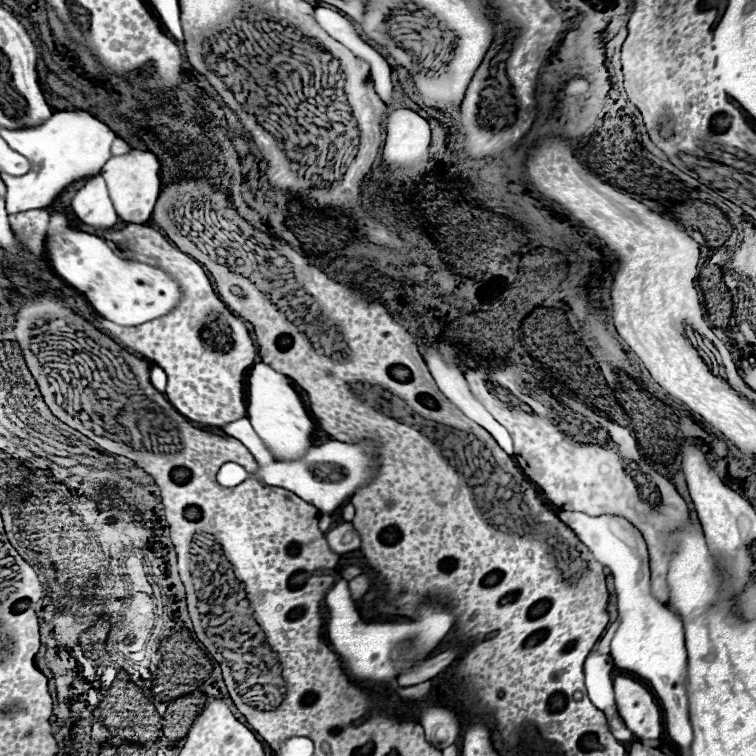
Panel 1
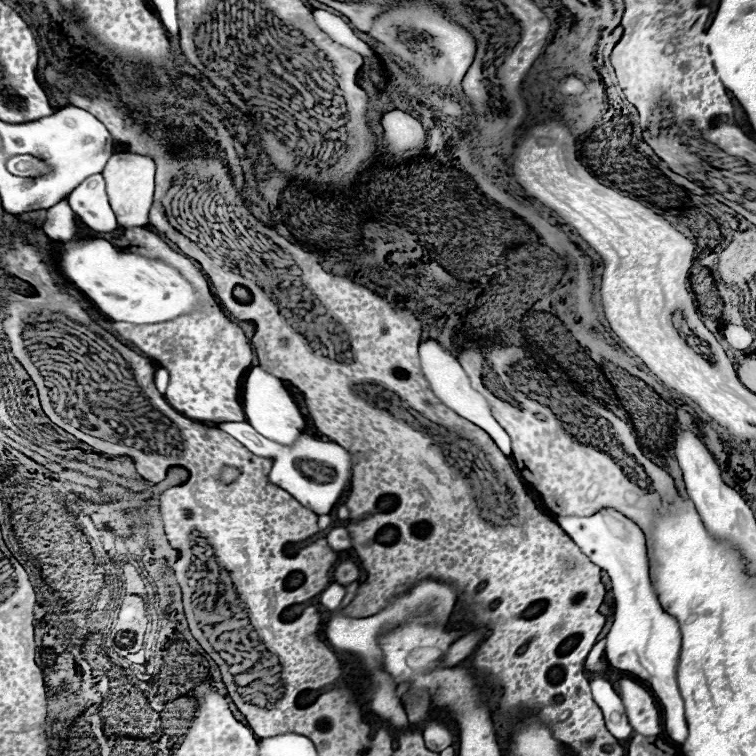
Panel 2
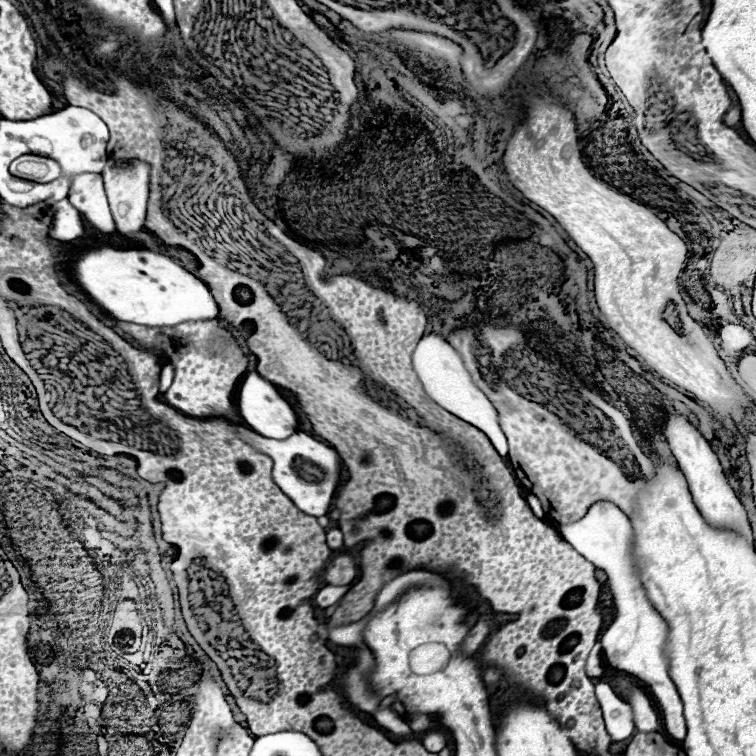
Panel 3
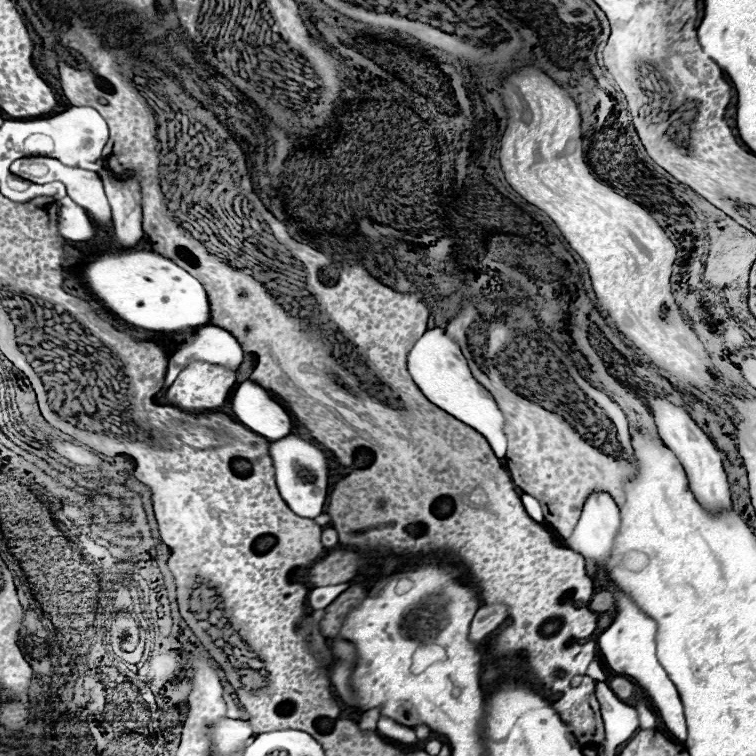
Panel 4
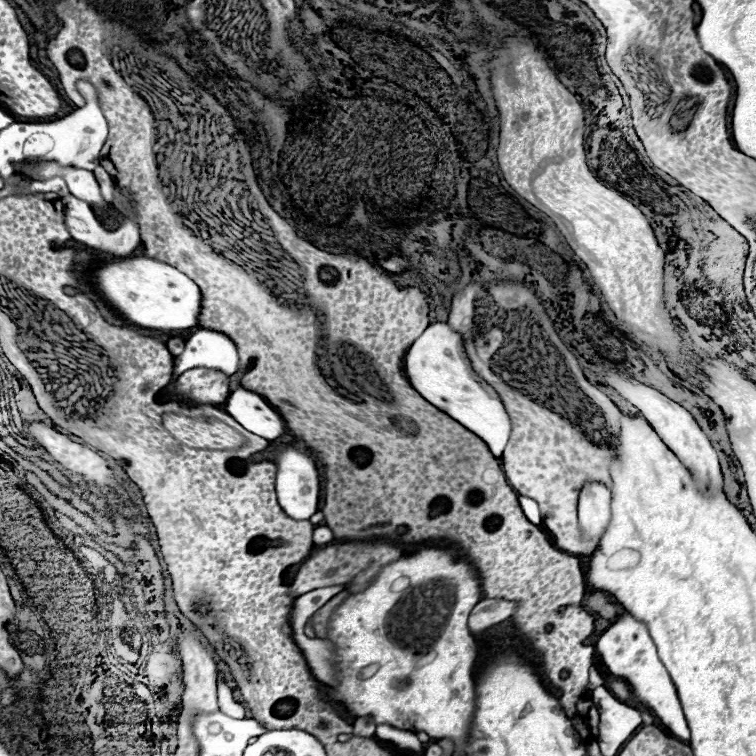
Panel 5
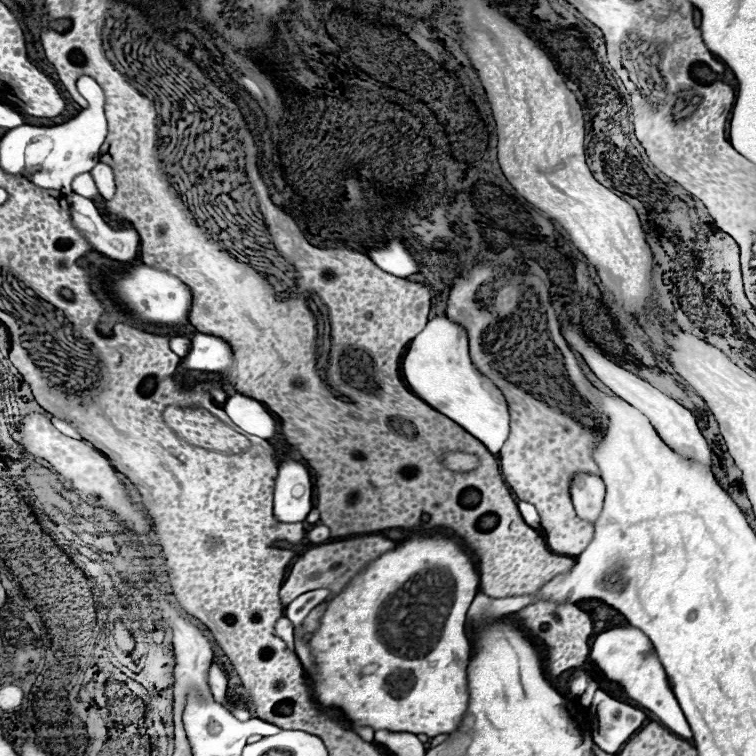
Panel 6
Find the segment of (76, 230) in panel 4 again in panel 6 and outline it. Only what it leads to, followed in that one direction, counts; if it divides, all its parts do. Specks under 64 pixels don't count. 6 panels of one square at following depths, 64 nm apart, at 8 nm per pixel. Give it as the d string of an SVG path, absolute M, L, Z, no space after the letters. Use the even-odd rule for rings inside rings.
M68 194L66 200L70 202L74 226L92 242L92 246L98 252L106 254L108 258L126 262L126 264L136 262L140 238L138 238L138 232L134 228L112 230L104 222L96 204L92 200L86 200L84 196Z

